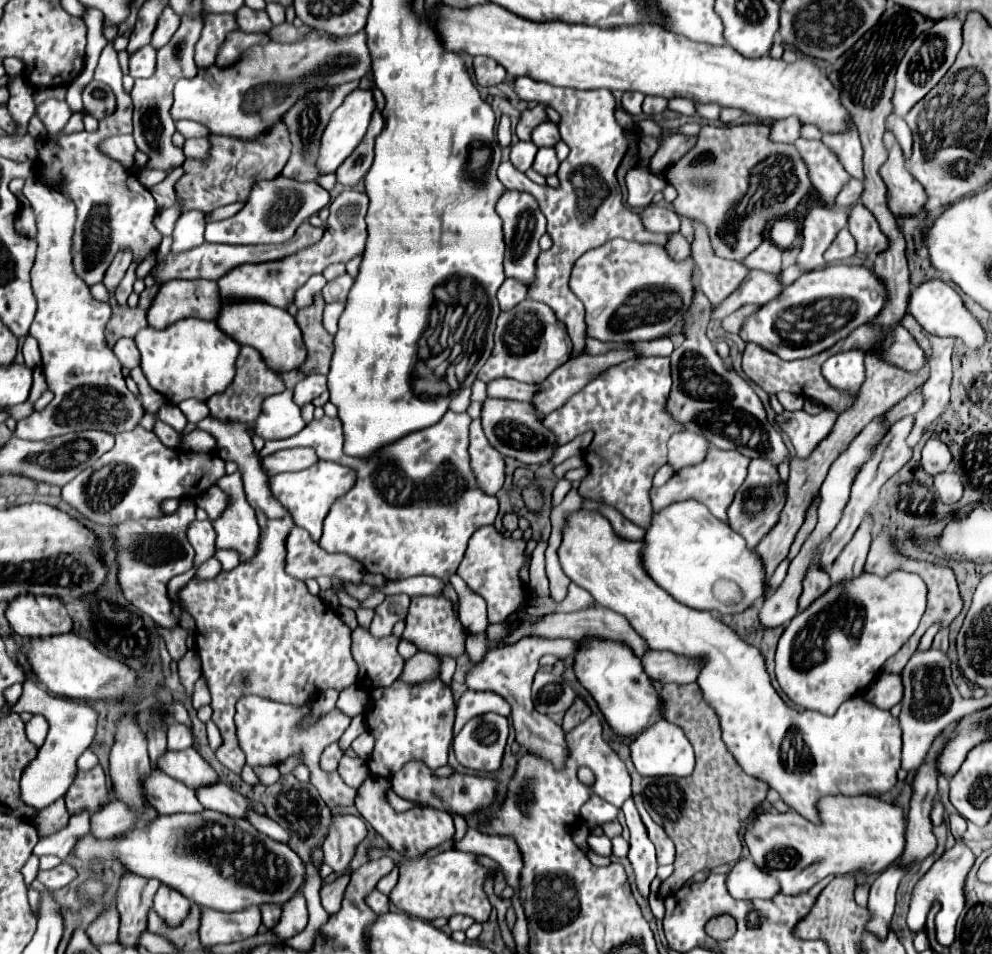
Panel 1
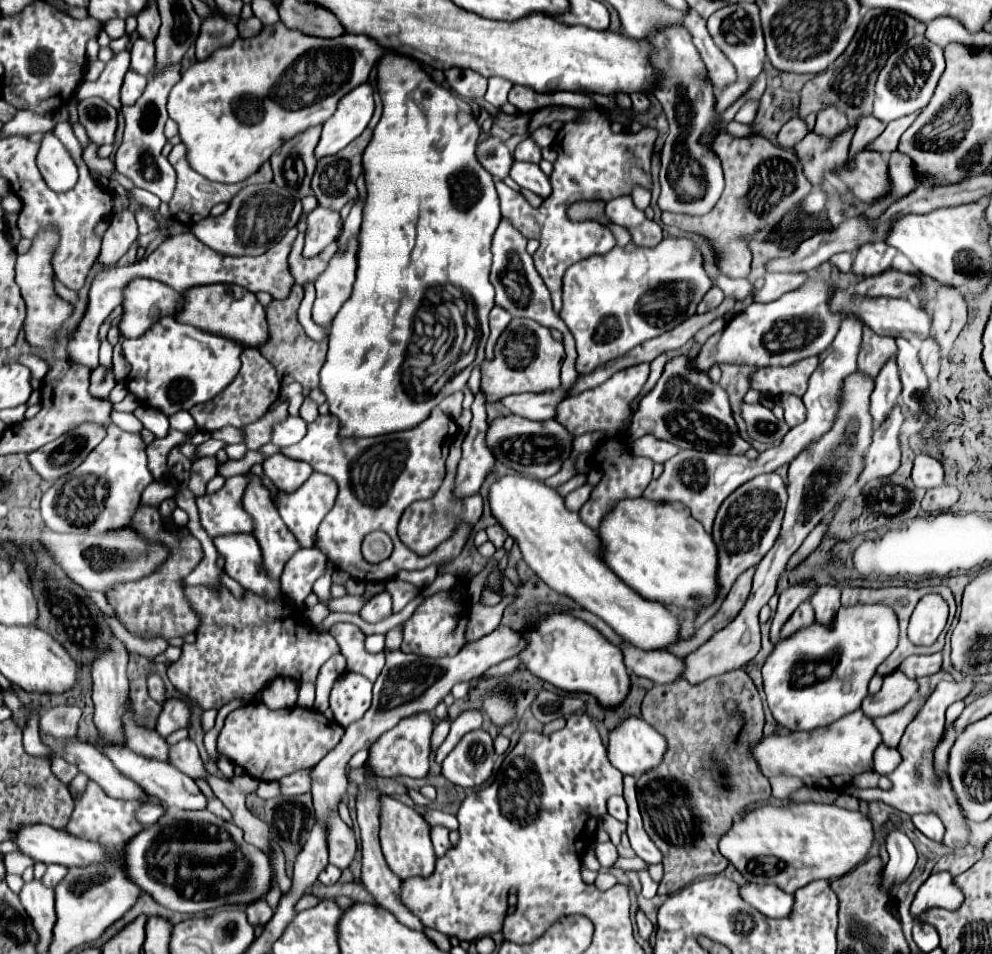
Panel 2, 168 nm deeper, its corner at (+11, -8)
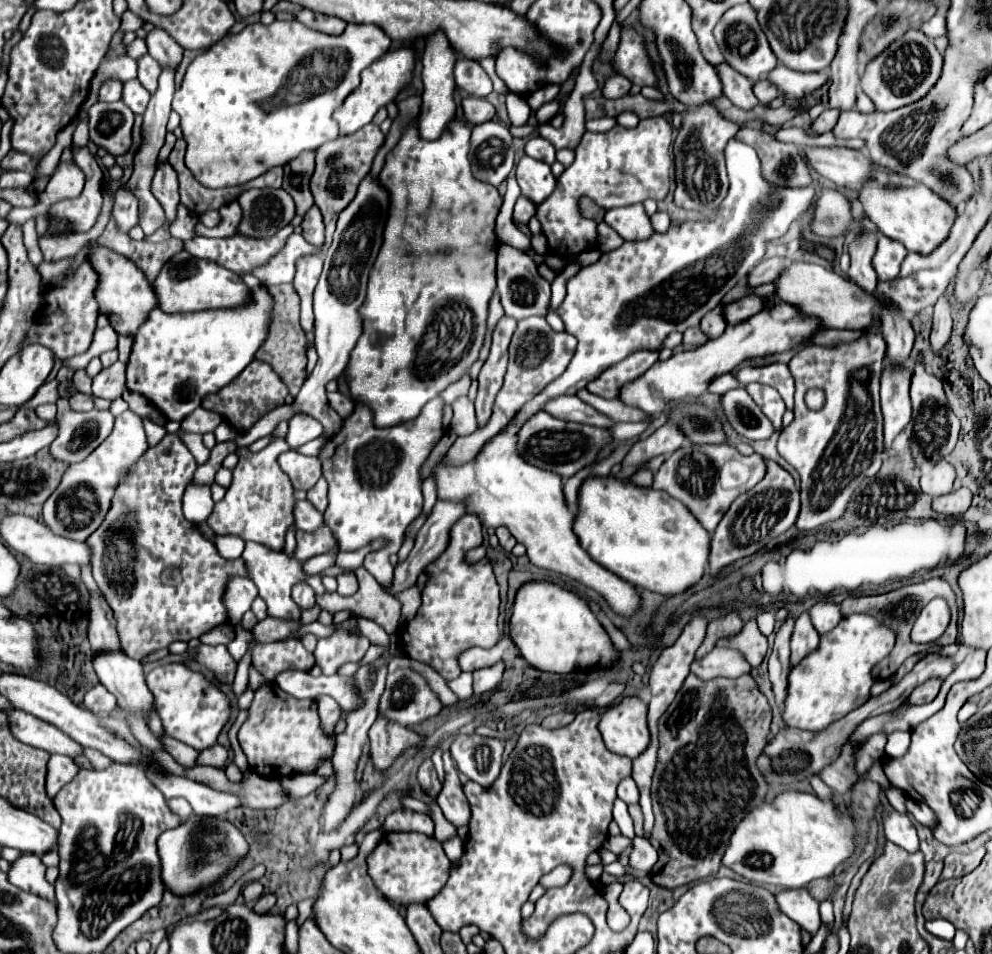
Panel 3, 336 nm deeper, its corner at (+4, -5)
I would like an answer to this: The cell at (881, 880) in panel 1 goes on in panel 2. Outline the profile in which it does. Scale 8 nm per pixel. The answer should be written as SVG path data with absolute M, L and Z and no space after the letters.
M894 828L888 834L886 848L890 854L890 860L888 860L886 870L884 870L884 884L888 888L892 888L896 884L902 884L910 876L912 868L916 866L918 854L916 854L912 840L898 828Z

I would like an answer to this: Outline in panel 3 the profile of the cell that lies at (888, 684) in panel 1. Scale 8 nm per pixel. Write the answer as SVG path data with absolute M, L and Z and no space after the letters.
M929 679L929 681L925 681L923 685L919 685L919 687L915 687L915 689L911 691L911 695L907 697L907 701L909 701L911 705L929 703L929 701L933 701L935 695L939 693L939 687L941 687L941 679Z

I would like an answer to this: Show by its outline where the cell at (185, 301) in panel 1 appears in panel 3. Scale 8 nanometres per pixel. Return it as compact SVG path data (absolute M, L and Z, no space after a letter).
M91 243L91 265L99 273L99 289L97 289L99 311L109 317L111 327L117 331L117 335L135 337L139 327L147 321L147 315L151 313L151 309L159 305L159 297L153 285L147 281L143 271L131 259L107 247L99 247L95 243Z

